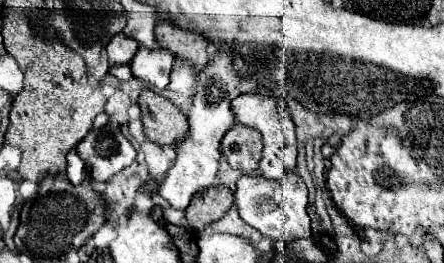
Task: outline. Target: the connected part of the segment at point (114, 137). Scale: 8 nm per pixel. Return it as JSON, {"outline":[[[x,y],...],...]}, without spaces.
{"outline":[[[113,127],[89,131],[89,135],[75,145],[75,151],[85,161],[91,179],[99,183],[109,181],[115,173],[131,165],[137,155],[121,131]]]}

